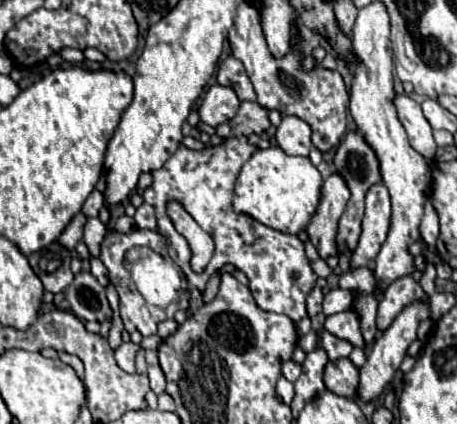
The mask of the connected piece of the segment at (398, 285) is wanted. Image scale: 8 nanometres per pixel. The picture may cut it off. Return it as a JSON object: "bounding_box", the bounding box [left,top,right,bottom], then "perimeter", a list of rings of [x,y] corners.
{"bounding_box":[377,274,427,330],"perimeter":[[[413,274],[397,278],[383,294],[383,300],[379,302],[379,312],[377,312],[377,326],[379,330],[385,330],[389,322],[409,304],[415,300],[427,298],[427,294],[421,290],[419,282],[413,278]]]}

